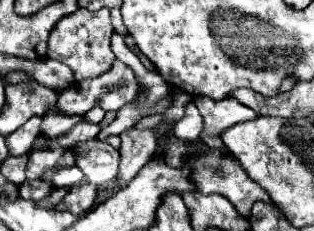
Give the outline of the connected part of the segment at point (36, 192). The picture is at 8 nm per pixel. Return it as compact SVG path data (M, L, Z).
M23 183L21 185L21 197L23 199L29 199L29 201L39 201L41 197L45 197L45 195L49 195L49 191L51 191L51 187L27 187L27 183Z

